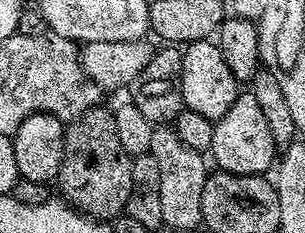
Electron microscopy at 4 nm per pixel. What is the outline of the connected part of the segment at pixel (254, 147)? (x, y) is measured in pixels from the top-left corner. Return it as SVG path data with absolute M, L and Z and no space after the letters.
M246 91L239 92L235 102L222 118L214 121L214 134L209 156L219 170L240 175L266 175L275 168L274 129L266 118L266 109Z

